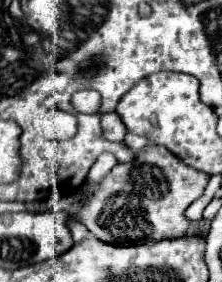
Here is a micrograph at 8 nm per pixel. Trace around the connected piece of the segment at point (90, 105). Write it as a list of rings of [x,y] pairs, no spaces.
[[[81,90],[73,95],[73,104],[78,112],[94,114],[99,109],[99,94],[94,90]]]

